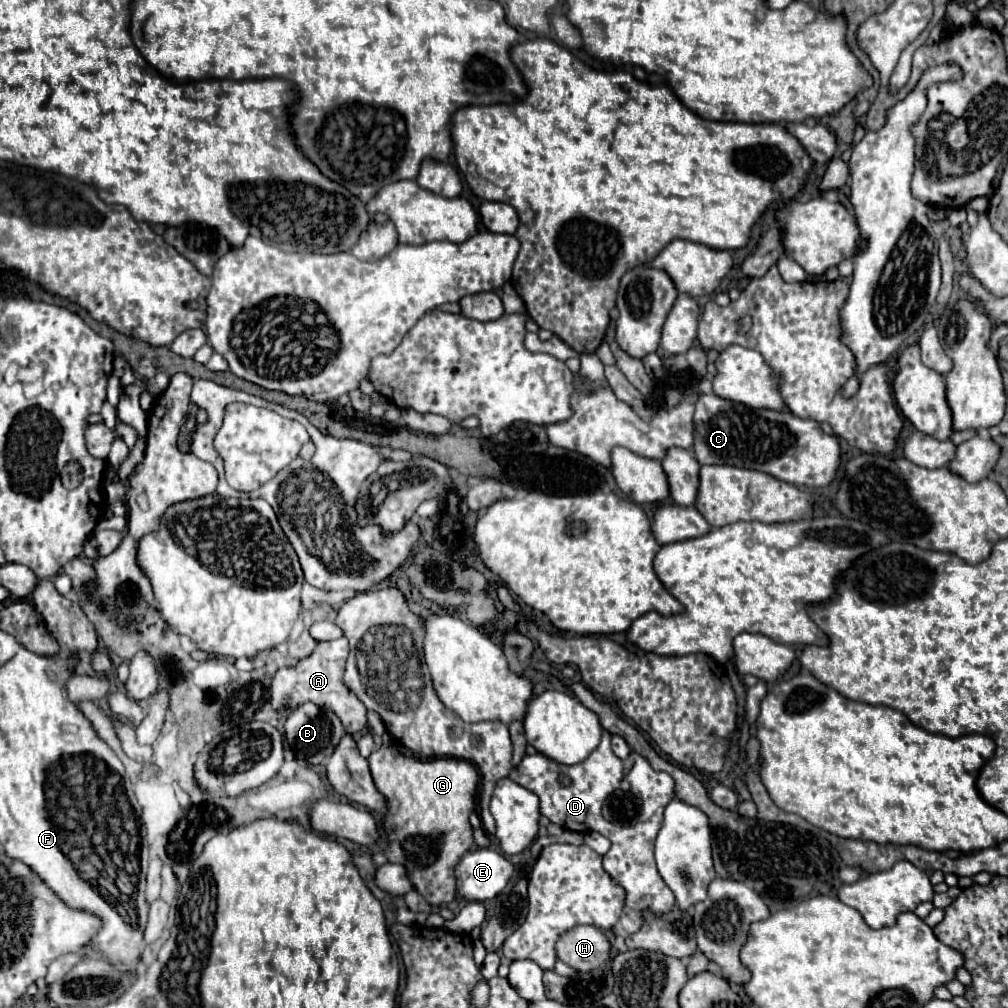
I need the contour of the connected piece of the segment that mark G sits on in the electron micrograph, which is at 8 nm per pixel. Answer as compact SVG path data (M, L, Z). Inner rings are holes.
M389 744L371 752L367 760L373 782L387 800L383 816L387 846L383 854L389 862L407 868L411 884L431 906L451 904L455 900L453 868L473 846L469 814L475 806L475 790L479 782L475 766L455 758L421 762L391 750Z

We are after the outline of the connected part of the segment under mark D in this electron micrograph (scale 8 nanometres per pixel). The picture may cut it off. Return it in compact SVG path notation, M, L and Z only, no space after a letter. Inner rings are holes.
M603 730L599 746L583 762L575 766L565 766L545 758L543 754L533 754L533 756L525 756L523 762L511 770L509 778L539 796L541 814L547 816L553 824L559 824L561 828L575 830L575 832L593 830L611 840L611 850L603 856L603 868L625 890L625 906L617 924L611 928L613 936L625 938L637 932L641 928L641 912L645 908L649 908L655 914L663 914L675 906L675 896L659 876L653 858L653 844L659 826L663 822L663 808L667 806L669 800L675 798L673 792L675 782L669 774L655 772L649 766L649 762L635 752L631 752L627 760L619 760L611 750L611 734ZM559 776L567 776L569 784L563 784ZM617 788L629 790L641 800L639 824L633 828L615 826L607 822L601 814L601 806L605 798Z

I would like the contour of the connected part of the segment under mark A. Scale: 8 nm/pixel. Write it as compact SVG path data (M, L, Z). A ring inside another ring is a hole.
M337 638L337 640L329 640L329 642L319 642L315 646L315 650L307 658L299 660L295 666L279 668L271 680L273 710L283 710L283 712L291 714L299 706L313 702L319 708L327 708L329 712L337 714L337 718L343 722L347 734L353 734L353 736L359 734L367 726L367 708L355 696L355 692L351 692L343 682L347 654L349 654L347 638Z

